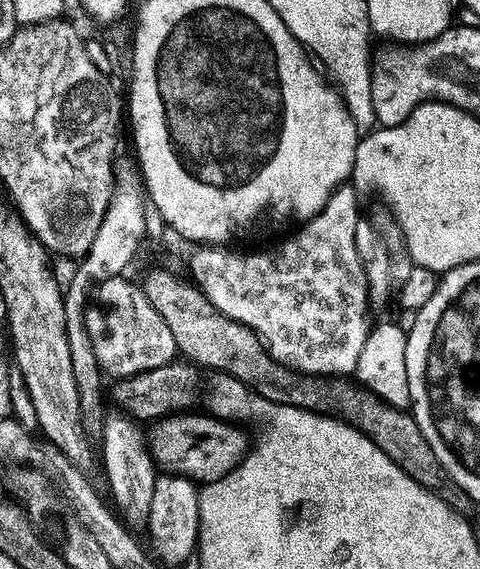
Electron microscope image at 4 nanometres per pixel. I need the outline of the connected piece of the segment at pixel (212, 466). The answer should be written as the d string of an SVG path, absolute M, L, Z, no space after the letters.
M173 414L165 416L147 429L146 443L155 460L157 469L173 476L187 476L201 485L214 482L228 472L233 472L244 459L250 440L239 432L237 425L225 422L211 414L188 416L192 414Z

